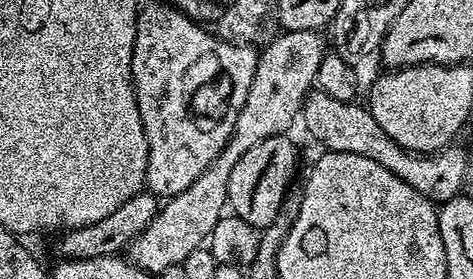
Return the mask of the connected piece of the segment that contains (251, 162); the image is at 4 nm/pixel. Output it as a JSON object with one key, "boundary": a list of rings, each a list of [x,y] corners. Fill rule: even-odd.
{"boundary":[[[289,135],[263,139],[255,144],[231,171],[228,191],[228,208],[258,231],[264,230],[277,217],[277,208],[285,201],[285,192],[293,181],[297,169],[297,149]],[[233,208],[233,209],[232,209]]]}

